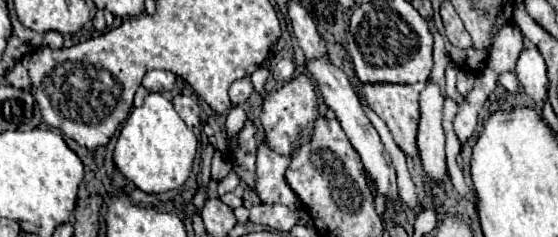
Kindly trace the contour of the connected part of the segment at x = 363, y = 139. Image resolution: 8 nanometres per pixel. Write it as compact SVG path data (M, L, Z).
M326 56L320 58L320 60L308 60L306 66L308 66L312 78L314 78L316 84L318 84L318 90L320 90L322 100L326 102L328 108L332 108L332 110L336 112L336 118L340 120L340 124L342 124L342 128L344 128L344 132L346 132L346 136L348 136L352 148L360 154L362 164L364 164L364 170L366 170L366 174L370 176L370 180L374 182L376 192L378 192L380 196L384 196L386 202L392 202L392 204L394 204L394 206L392 206L392 208L394 208L394 214L402 212L402 202L400 202L400 194L398 194L398 186L396 186L396 170L394 170L394 166L392 166L390 154L386 152L384 144L380 142L380 136L378 136L376 128L372 126L372 122L370 122L368 116L364 114L364 110L362 110L362 106L360 106L360 100L358 100L358 96L354 94L354 90L352 90L352 86L350 86L348 76L346 76L338 66L334 66Z

